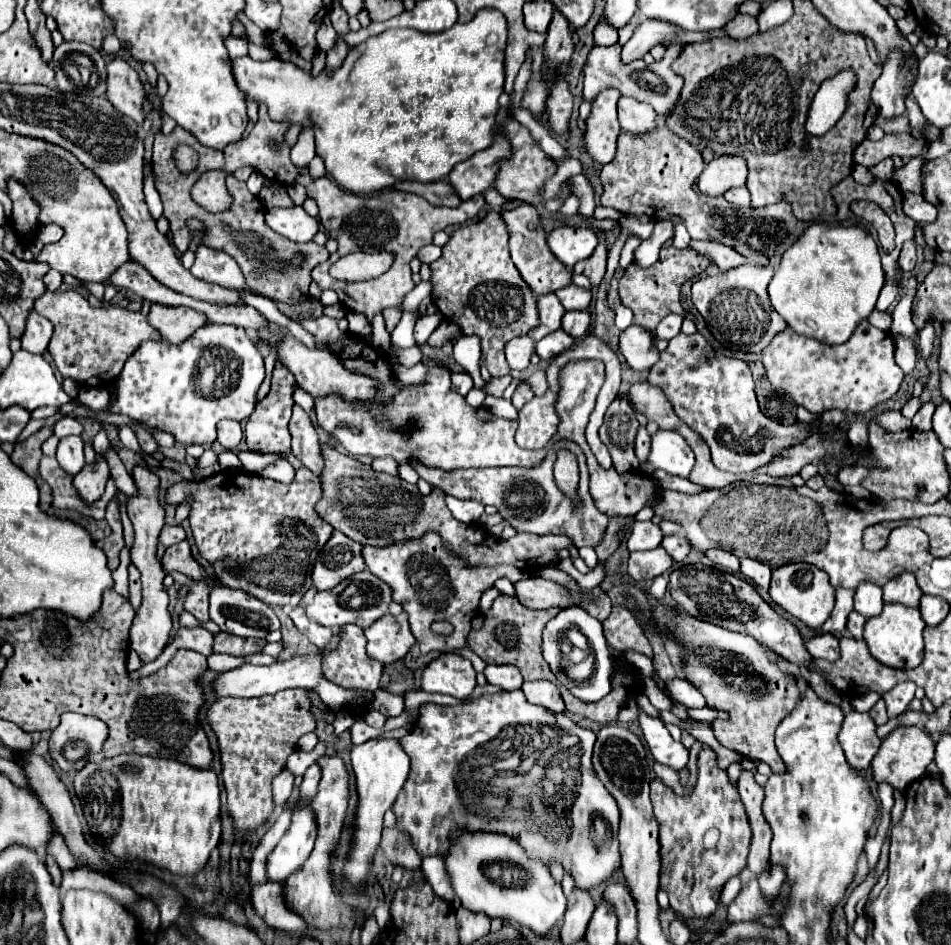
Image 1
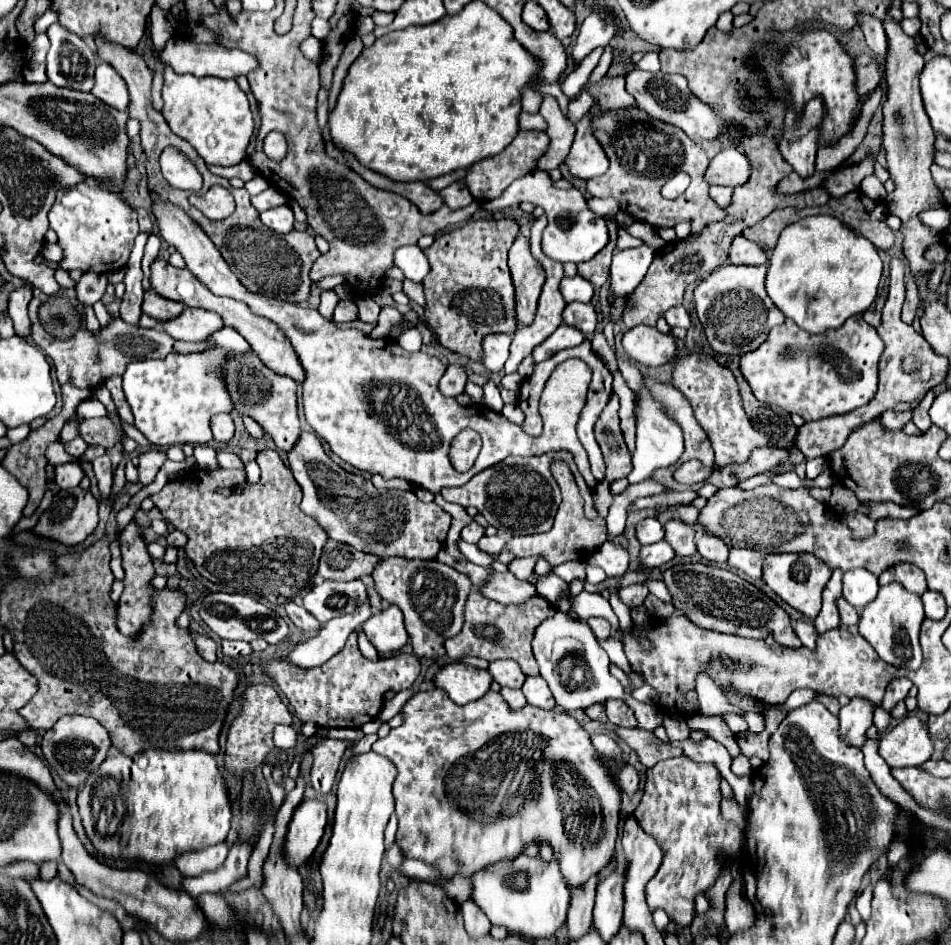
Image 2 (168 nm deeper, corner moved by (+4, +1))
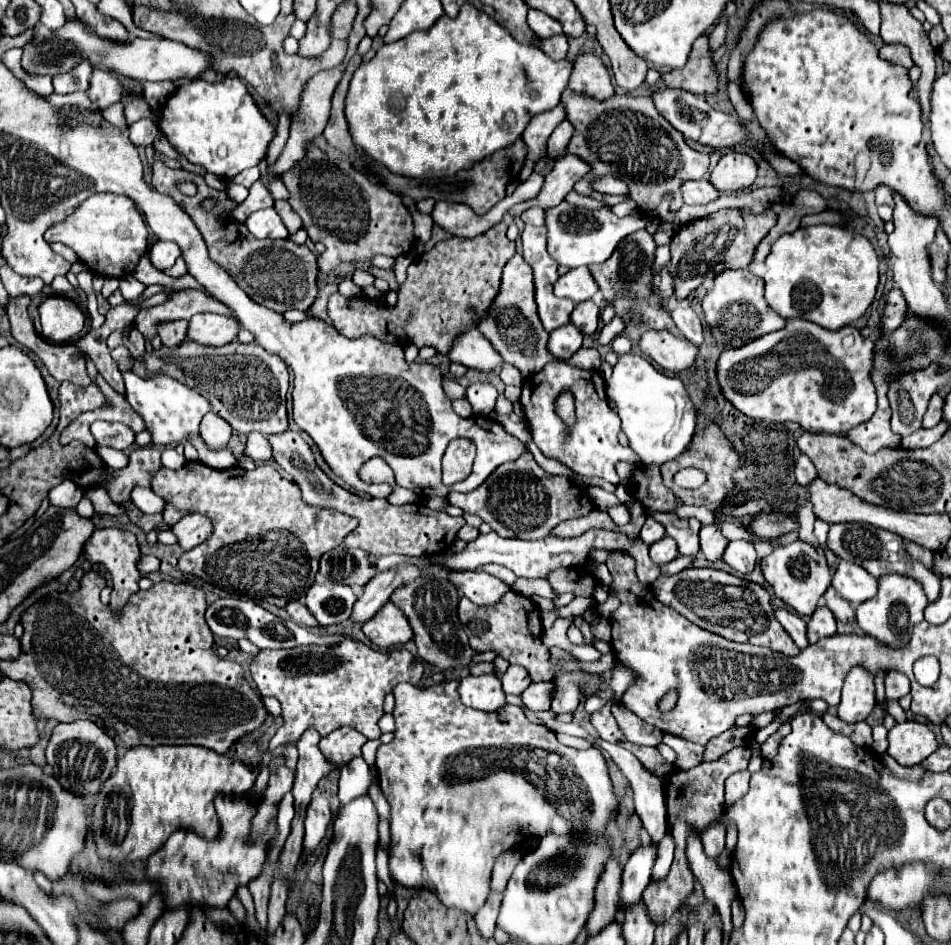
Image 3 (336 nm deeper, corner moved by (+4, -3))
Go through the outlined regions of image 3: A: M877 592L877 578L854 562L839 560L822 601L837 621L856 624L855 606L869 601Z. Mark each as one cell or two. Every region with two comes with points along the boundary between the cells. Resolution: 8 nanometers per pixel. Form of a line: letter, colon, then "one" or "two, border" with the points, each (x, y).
A: two, border (830, 586), (843, 597), (855, 605)

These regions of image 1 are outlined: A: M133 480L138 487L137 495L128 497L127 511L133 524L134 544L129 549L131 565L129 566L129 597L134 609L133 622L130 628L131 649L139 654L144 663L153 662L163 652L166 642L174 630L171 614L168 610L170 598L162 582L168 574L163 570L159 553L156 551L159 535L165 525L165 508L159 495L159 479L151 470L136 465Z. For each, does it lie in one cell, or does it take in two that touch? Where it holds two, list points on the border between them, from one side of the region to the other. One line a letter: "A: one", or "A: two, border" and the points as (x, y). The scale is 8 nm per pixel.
A: two, border (131, 565), (139, 571), (140, 575), (140, 602), (139, 606), (134, 610)

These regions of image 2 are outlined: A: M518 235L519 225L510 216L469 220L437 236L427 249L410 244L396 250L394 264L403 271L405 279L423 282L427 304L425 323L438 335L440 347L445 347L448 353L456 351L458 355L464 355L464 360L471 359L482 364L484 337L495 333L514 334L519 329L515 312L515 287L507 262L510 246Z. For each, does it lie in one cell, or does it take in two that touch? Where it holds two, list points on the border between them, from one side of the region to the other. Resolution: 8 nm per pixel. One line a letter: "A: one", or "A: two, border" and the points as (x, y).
A: two, border (424, 249), (423, 253), (430, 268), (425, 274), (423, 281)

